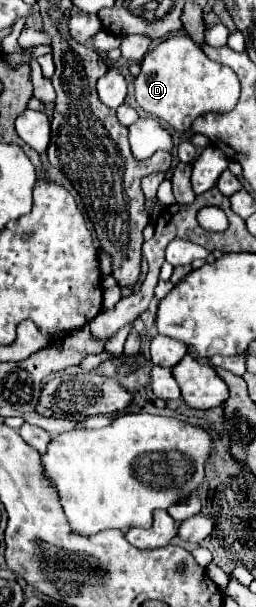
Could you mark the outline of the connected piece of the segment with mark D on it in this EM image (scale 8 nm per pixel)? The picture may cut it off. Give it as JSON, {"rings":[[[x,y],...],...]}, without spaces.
{"rings":[[[173,35],[157,43],[139,65],[141,73],[133,81],[139,107],[163,119],[179,133],[189,131],[199,115],[209,111],[229,111],[239,99],[239,79],[235,71],[211,61],[189,35]]]}

